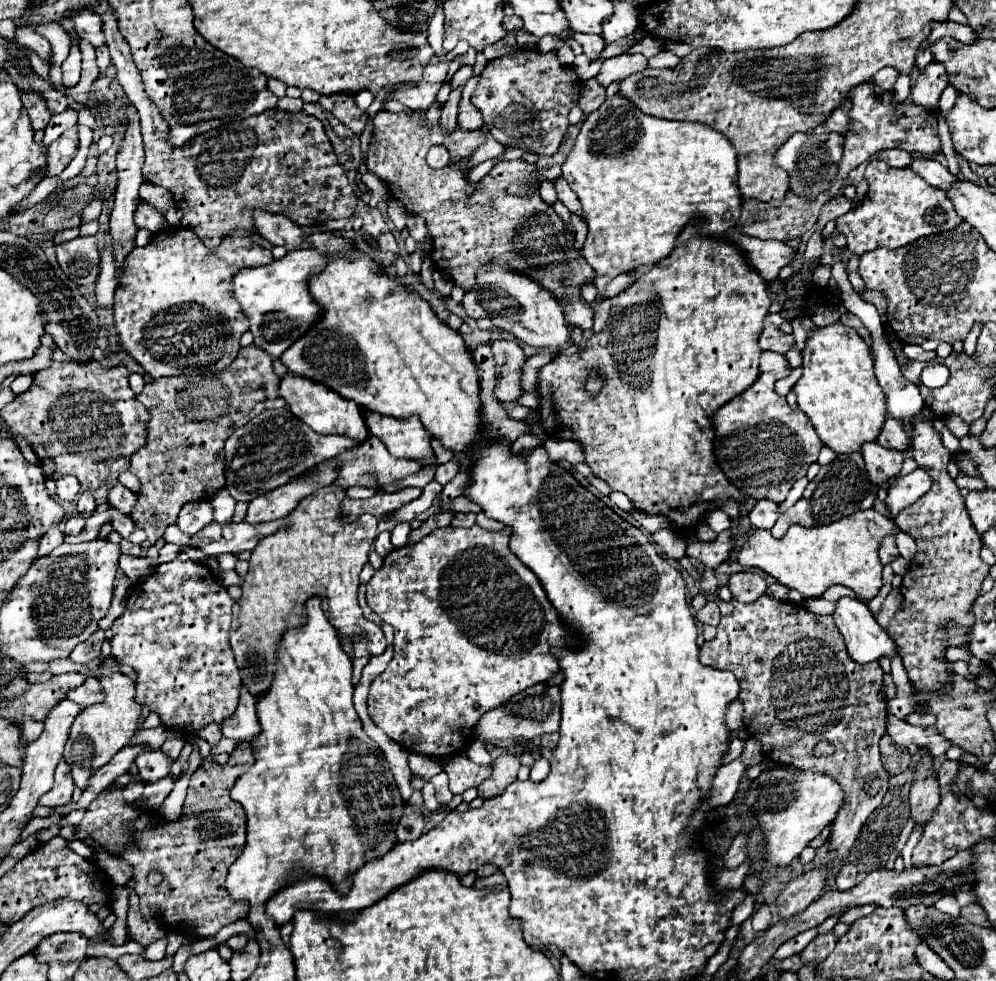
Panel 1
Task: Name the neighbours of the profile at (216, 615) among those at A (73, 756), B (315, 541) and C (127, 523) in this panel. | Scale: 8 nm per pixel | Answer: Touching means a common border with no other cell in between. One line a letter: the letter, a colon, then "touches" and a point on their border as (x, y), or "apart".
A: touches (135, 696)
B: touches (231, 648)
C: apart

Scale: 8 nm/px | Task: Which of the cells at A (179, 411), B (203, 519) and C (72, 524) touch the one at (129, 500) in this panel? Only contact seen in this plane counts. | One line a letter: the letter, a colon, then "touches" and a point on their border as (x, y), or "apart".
A: touches (135, 504)
B: apart
C: apart

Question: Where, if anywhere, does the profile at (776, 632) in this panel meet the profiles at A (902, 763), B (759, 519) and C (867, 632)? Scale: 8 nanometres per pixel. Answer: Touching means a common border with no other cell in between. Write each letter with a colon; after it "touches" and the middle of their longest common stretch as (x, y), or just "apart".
A: touches (881, 758)
B: apart
C: touches (846, 647)

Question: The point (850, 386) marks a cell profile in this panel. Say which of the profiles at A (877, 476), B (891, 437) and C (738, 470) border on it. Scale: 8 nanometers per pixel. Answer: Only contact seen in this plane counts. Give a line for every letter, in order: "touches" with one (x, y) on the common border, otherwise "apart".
A: touches (867, 442)
B: touches (882, 429)
C: touches (812, 426)

